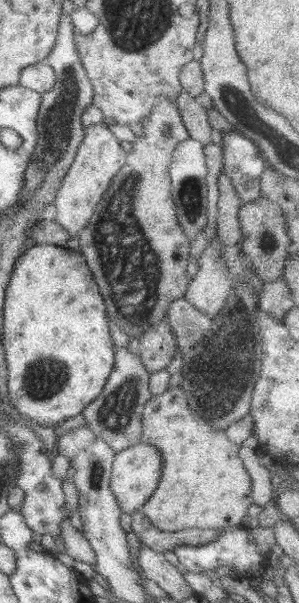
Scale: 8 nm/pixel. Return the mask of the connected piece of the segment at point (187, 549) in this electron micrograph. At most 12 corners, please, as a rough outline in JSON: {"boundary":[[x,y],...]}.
{"boundary":[[245,527],[198,546],[175,546],[187,571],[265,568],[265,546]]}

